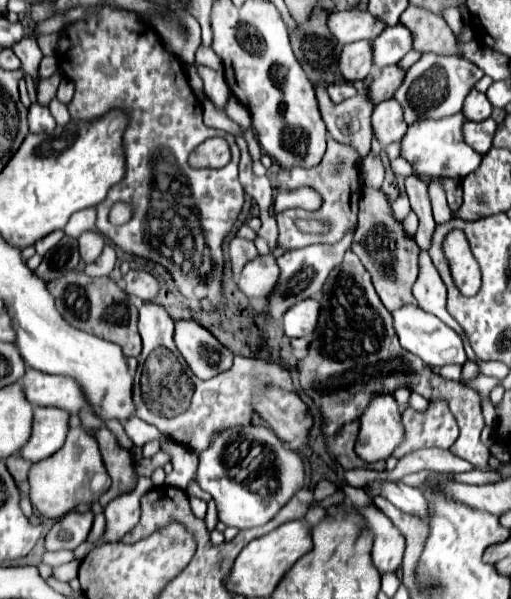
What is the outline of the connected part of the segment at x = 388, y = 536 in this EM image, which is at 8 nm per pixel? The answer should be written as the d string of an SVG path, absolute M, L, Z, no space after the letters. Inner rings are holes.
M375 505L357 507L363 521L367 521L367 529L373 533L373 563L379 573L397 571L405 551L405 537L401 531L391 523L391 519L377 509Z

